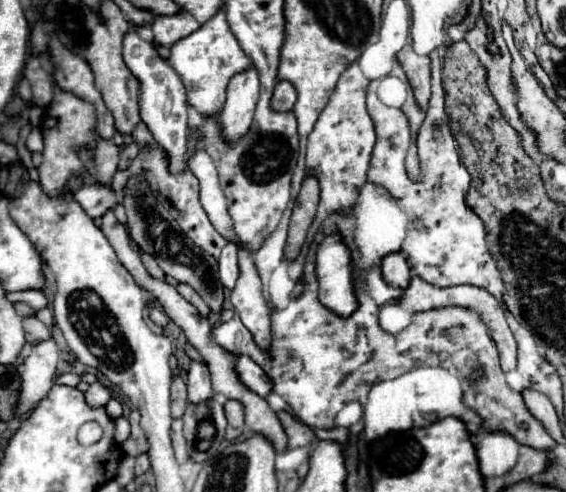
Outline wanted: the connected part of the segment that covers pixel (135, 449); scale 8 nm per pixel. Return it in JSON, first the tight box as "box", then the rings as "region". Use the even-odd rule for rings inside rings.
{"box":[123,410,149,456],"region":[[[133,410],[129,414],[129,422],[131,422],[131,438],[123,442],[123,450],[129,454],[129,456],[141,456],[141,454],[147,454],[149,452],[149,442],[147,442],[147,436],[139,424],[141,420],[141,414],[137,410]]]}

